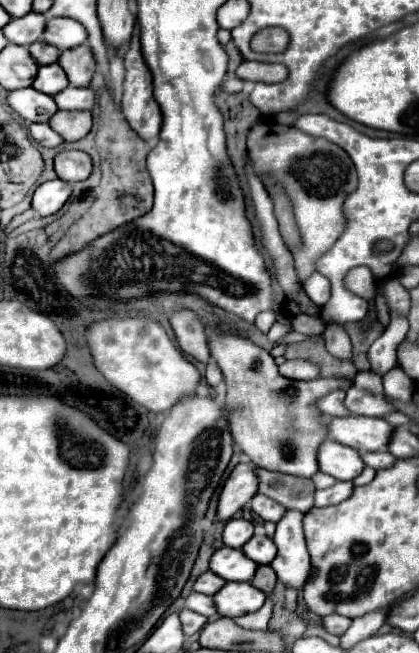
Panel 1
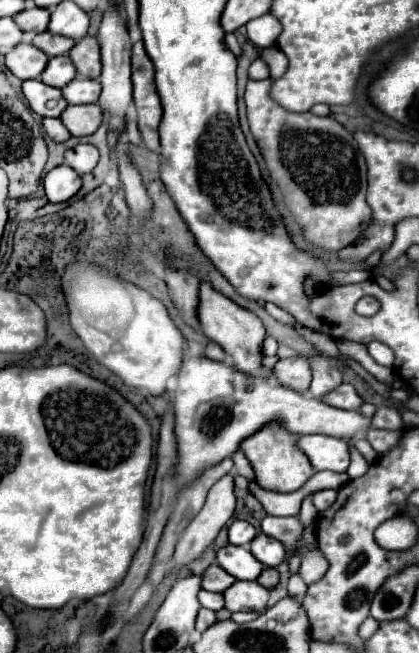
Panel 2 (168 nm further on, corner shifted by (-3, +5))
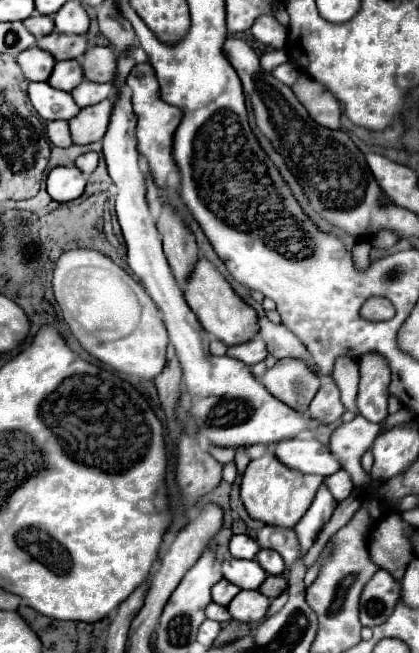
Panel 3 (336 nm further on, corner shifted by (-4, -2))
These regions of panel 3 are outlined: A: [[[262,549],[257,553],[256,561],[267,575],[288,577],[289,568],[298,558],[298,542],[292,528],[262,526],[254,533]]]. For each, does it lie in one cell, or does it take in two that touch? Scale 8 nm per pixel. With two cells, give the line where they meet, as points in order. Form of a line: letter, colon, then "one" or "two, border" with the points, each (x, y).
A: two, border (262, 549), (273, 549), (282, 558), (285, 564), (284, 574)

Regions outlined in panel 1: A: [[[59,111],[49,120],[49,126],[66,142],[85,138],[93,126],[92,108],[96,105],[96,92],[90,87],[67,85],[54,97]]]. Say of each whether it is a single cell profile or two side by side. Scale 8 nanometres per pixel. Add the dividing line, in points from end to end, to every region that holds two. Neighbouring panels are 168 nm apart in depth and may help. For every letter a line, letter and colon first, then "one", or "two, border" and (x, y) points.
A: two, border (59, 110), (75, 110), (90, 111)

